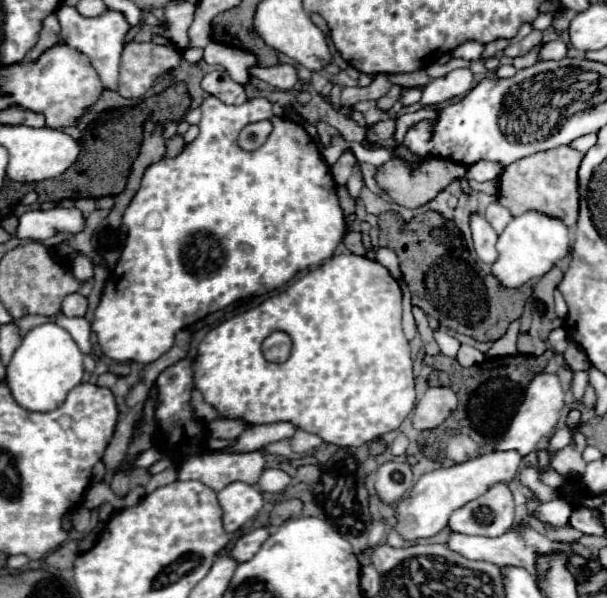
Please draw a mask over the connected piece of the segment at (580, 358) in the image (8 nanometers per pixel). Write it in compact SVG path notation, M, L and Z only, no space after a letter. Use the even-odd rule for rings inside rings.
M575 341L569 343L569 347L567 347L565 353L563 353L563 359L565 359L565 363L569 365L569 369L571 369L573 373L591 367L591 363L587 361L587 355L583 353L583 349L579 349L579 345L575 345Z

